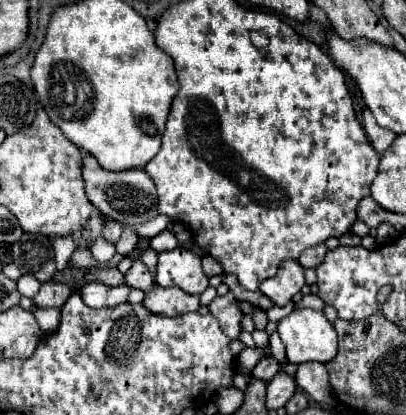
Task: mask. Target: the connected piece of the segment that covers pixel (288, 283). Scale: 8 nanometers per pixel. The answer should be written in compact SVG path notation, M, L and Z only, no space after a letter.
M284 260L274 278L262 282L260 292L266 294L276 306L284 306L304 288L304 268L296 260Z

